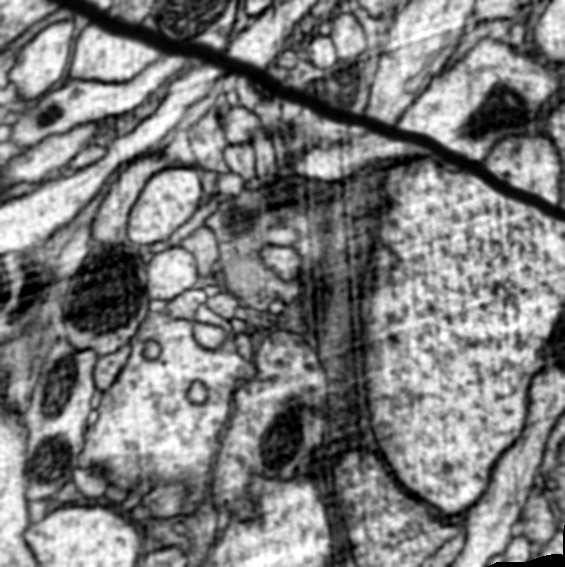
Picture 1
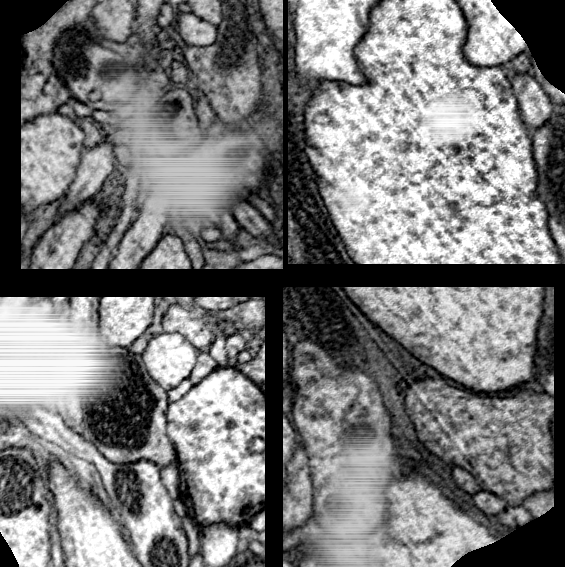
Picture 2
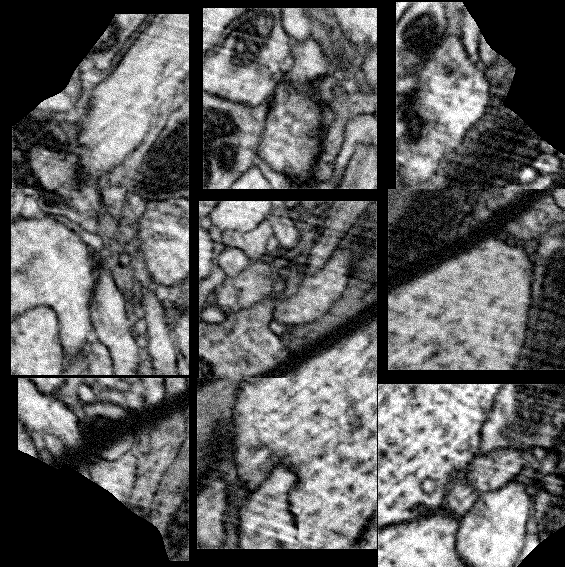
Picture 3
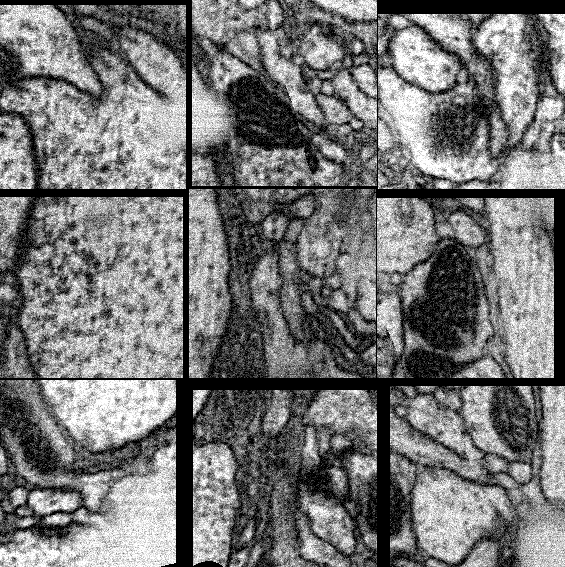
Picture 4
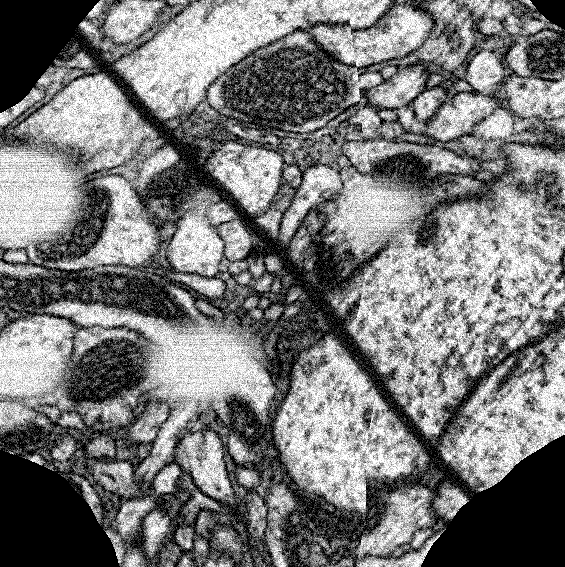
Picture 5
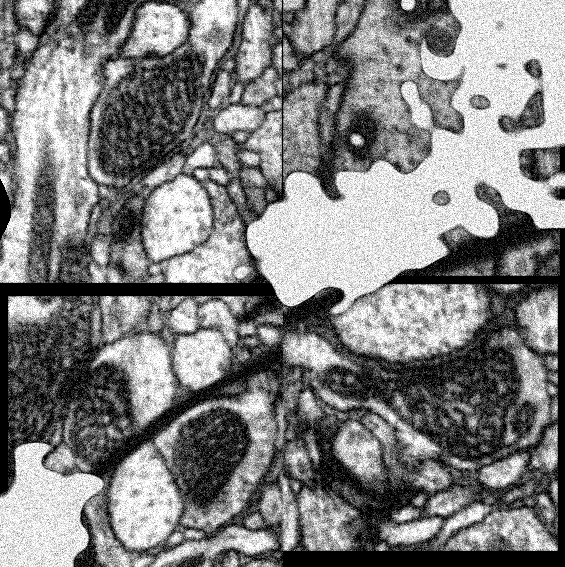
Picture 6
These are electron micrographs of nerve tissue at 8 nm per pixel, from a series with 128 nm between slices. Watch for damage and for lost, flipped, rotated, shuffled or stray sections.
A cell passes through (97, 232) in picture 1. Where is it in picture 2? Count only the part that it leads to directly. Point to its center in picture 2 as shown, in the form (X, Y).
(146, 233)

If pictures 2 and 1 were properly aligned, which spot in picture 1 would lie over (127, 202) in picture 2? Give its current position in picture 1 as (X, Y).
(180, 115)

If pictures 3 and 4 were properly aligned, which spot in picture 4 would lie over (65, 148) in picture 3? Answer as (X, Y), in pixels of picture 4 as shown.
(542, 228)

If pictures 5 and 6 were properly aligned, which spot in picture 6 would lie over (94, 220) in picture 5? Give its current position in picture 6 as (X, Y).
(109, 401)

